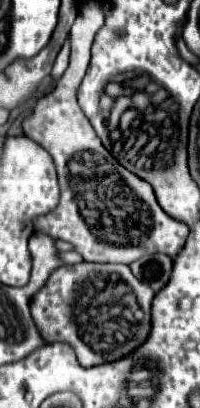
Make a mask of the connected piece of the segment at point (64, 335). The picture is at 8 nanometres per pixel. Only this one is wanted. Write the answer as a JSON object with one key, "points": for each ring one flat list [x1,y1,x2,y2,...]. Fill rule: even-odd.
{"points":[[79,262,59,266,51,272,45,286,41,286,31,298,31,316,41,332,45,342,65,342,71,344,77,360,81,366,97,366,105,362,119,360,131,354,139,344,145,342,151,324,151,300,155,292,137,280,129,266,125,264,93,264,93,262]]}

